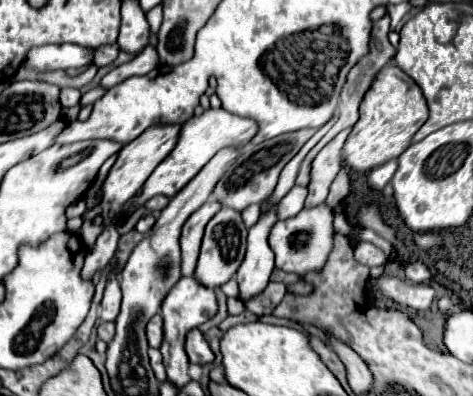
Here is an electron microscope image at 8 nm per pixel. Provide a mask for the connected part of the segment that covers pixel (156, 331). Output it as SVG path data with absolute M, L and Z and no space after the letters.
M160 314L154 316L152 322L148 322L146 334L148 334L150 348L160 348L162 346L162 342L164 342L164 320L162 320Z

